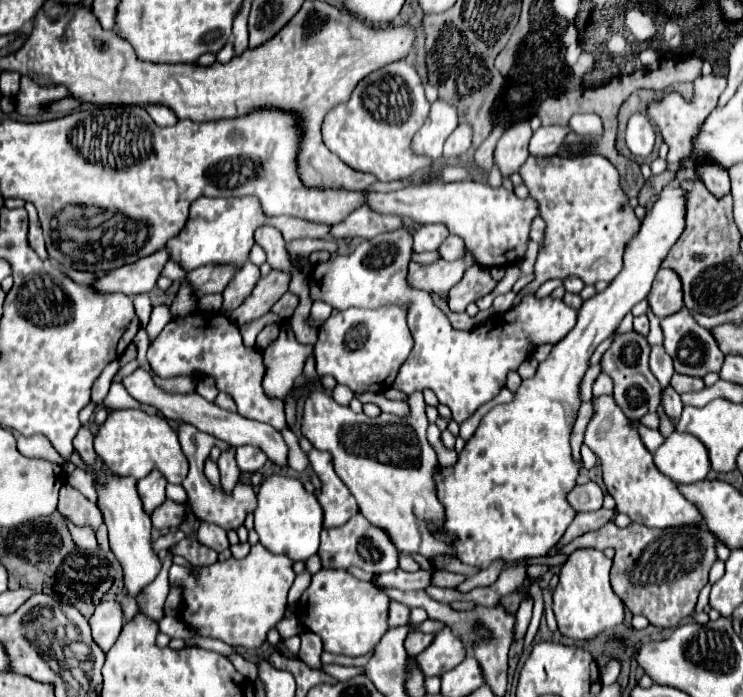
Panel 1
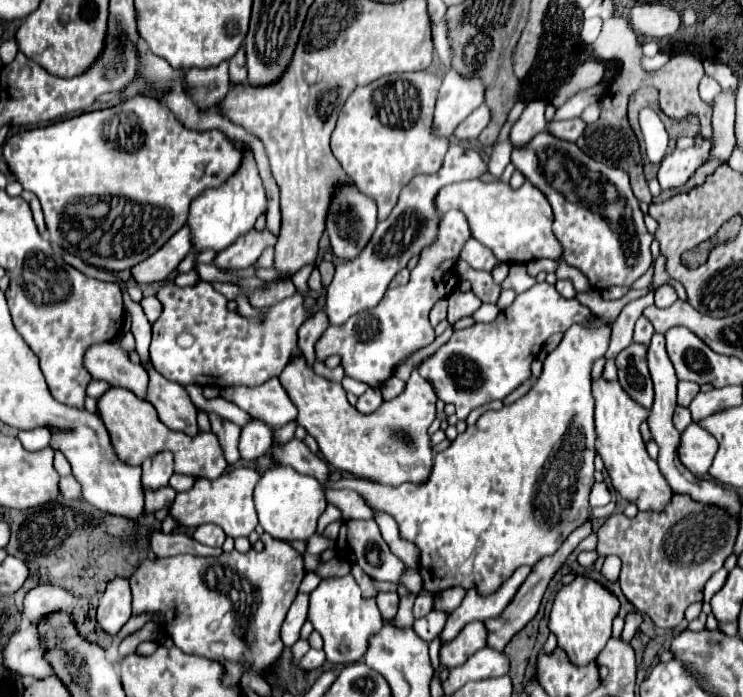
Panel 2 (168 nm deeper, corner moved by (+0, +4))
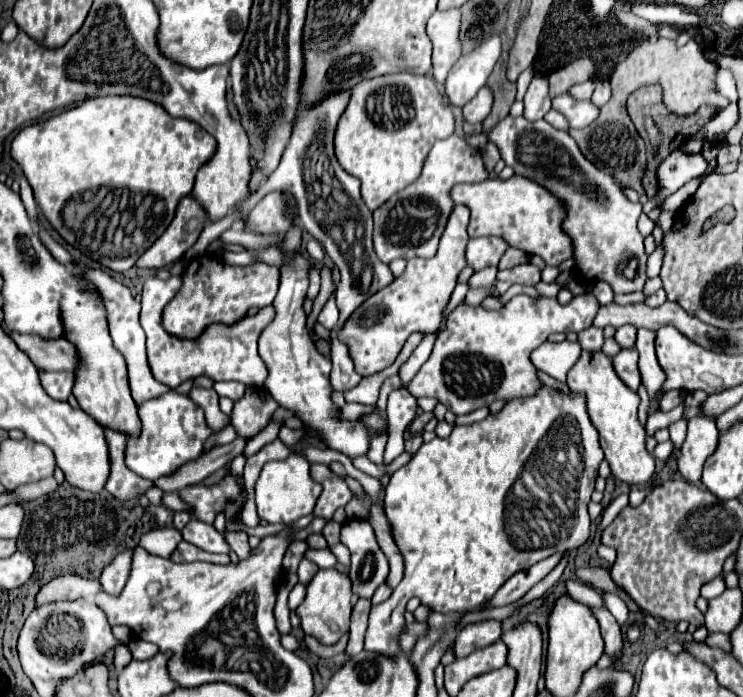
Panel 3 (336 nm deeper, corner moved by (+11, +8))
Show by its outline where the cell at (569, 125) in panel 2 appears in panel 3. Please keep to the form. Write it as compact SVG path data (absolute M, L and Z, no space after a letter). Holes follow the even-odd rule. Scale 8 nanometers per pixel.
M571 94L553 98L553 108L567 116L571 128L587 128L599 118L599 106L591 100L577 100Z

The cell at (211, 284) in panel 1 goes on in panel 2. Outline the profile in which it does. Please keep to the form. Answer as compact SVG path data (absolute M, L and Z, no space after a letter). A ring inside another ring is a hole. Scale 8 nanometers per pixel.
M268 230L258 232L246 232L232 244L232 248L226 248L224 252L218 252L214 258L214 266L220 270L248 270L256 260L260 258L262 250L276 244L276 236L272 236Z

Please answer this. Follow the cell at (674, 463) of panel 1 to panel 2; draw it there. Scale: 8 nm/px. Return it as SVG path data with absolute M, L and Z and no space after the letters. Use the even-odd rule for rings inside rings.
M694 422L680 436L678 446L680 462L696 476L704 476L708 472L716 450L718 450L716 438Z

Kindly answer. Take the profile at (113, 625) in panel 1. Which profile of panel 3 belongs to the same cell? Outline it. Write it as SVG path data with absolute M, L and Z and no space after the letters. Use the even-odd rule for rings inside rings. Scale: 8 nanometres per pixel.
M133 548L119 552L113 562L109 566L105 566L99 582L103 586L105 592L117 596L117 592L121 592L121 588L125 586L129 572L131 572L131 562L133 562Z

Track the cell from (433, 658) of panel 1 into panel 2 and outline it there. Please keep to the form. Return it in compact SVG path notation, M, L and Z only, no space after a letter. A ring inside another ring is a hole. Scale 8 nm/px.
M470 622L462 628L456 640L440 646L440 666L448 670L464 664L474 652L486 646L486 628L482 622Z

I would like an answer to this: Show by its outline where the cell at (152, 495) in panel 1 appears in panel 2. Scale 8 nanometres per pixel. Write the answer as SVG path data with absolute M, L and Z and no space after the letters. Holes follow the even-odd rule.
M160 452L160 454L144 460L144 464L142 464L142 484L148 490L164 488L172 474L174 474L174 470L172 470L170 452Z

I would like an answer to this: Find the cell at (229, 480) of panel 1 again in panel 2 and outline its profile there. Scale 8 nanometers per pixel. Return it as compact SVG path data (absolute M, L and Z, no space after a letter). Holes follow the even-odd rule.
M216 414L210 416L210 424L212 424L212 432L218 436L218 442L222 446L226 462L232 466L234 462L240 460L240 454L238 454L240 428L236 424L232 424L230 420L224 420L224 418L216 416Z

